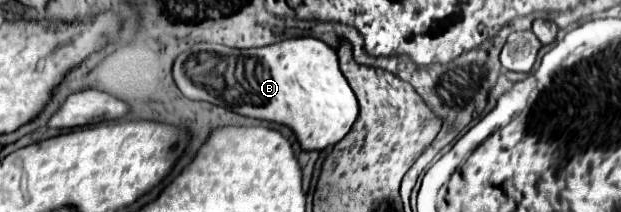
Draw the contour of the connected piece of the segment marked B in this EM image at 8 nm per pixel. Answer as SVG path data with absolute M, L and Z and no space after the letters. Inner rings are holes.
M293 38L249 50L201 42L179 58L173 78L189 100L211 102L243 116L289 126L303 150L333 146L357 120L357 98L339 70L337 52L321 40Z

